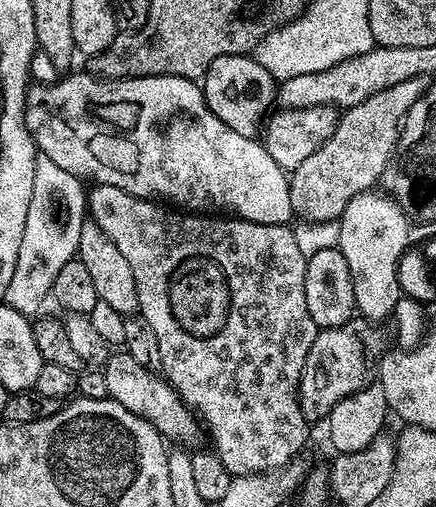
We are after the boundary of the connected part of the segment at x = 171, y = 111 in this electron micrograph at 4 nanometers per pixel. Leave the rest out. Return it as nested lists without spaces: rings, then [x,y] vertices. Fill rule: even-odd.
[[[91,74],[72,76],[68,80],[68,88],[53,86],[51,84],[33,83],[28,90],[28,97],[24,103],[24,124],[38,152],[46,154],[55,163],[62,166],[63,170],[77,176],[84,182],[96,184],[109,184],[124,188],[126,194],[134,194],[143,200],[167,202],[180,210],[187,210],[192,214],[227,214],[237,220],[249,220],[259,224],[288,224],[293,219],[294,213],[290,206],[290,186],[288,185],[289,173],[270,158],[259,139],[238,134],[238,130],[230,130],[222,118],[218,118],[208,109],[204,101],[203,87],[196,80],[187,80],[181,76],[130,76],[126,80],[102,80]]]

